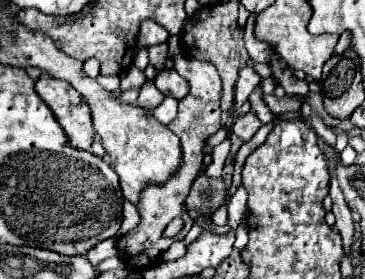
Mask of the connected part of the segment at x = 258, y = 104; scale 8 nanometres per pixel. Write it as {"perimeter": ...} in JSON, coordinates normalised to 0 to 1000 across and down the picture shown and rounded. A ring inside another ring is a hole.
{"perimeter":[[[701,315],[679,358],[690,373],[690,401],[718,430],[721,444],[729,444],[751,430],[753,416],[740,401],[734,380],[712,358],[712,344],[718,344],[718,315]]]}

